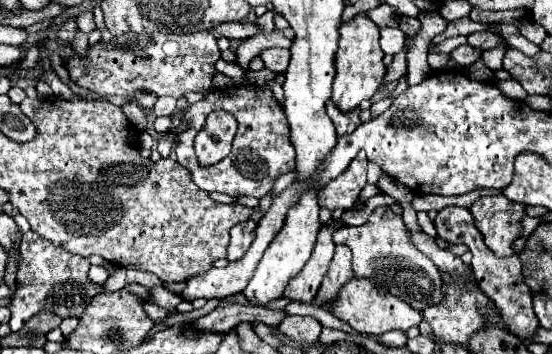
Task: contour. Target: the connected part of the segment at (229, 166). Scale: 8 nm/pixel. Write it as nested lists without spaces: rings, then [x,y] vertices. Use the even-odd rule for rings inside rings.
[[[235,84],[231,88],[215,88],[205,94],[203,100],[191,104],[189,108],[183,110],[181,122],[187,124],[187,130],[177,134],[177,144],[175,144],[175,154],[177,162],[183,164],[189,172],[193,182],[207,192],[223,192],[229,196],[253,196],[253,198],[263,198],[271,192],[273,182],[293,170],[293,146],[289,144],[289,124],[285,120],[283,108],[279,106],[277,98],[273,92],[265,86],[243,86]],[[213,110],[225,110],[235,116],[239,130],[233,140],[231,154],[219,160],[217,164],[211,166],[201,166],[193,148],[193,138],[195,134],[203,128],[205,118]]]

